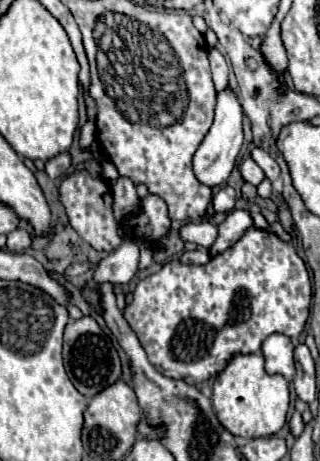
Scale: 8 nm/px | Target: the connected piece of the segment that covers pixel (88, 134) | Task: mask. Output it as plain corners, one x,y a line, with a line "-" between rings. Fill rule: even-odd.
87,120
87,124
81,128
81,148
89,148
93,138
95,138
95,124

